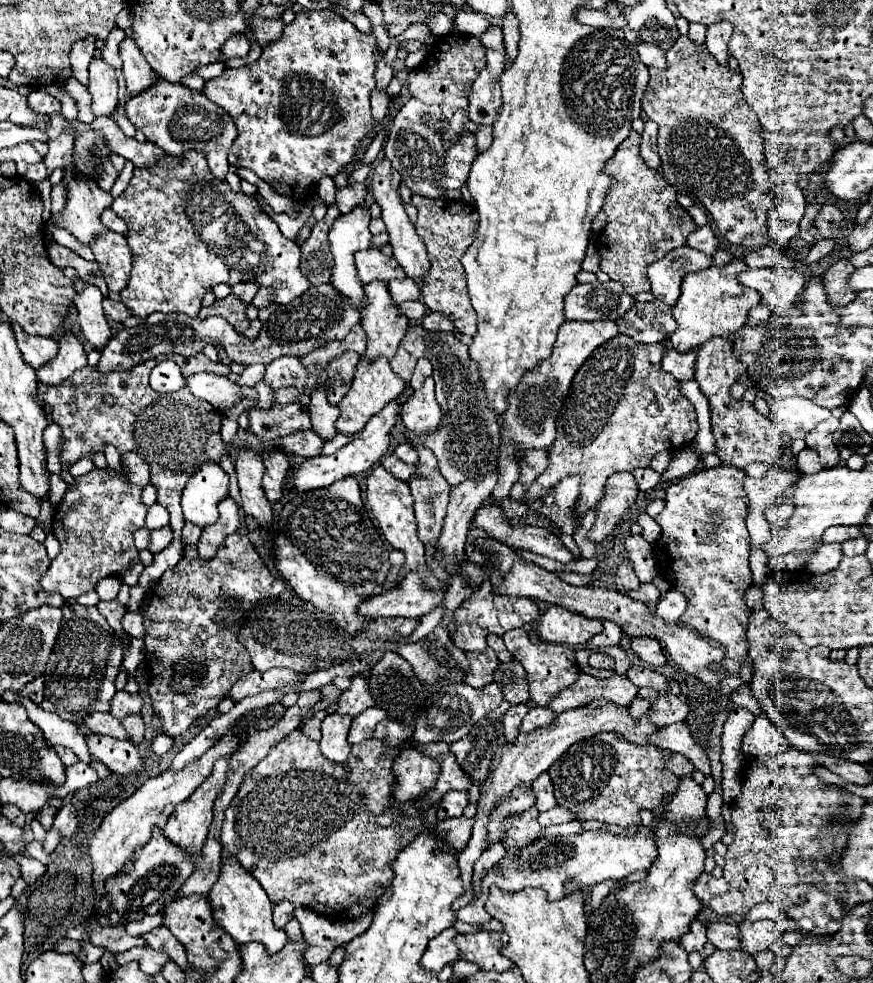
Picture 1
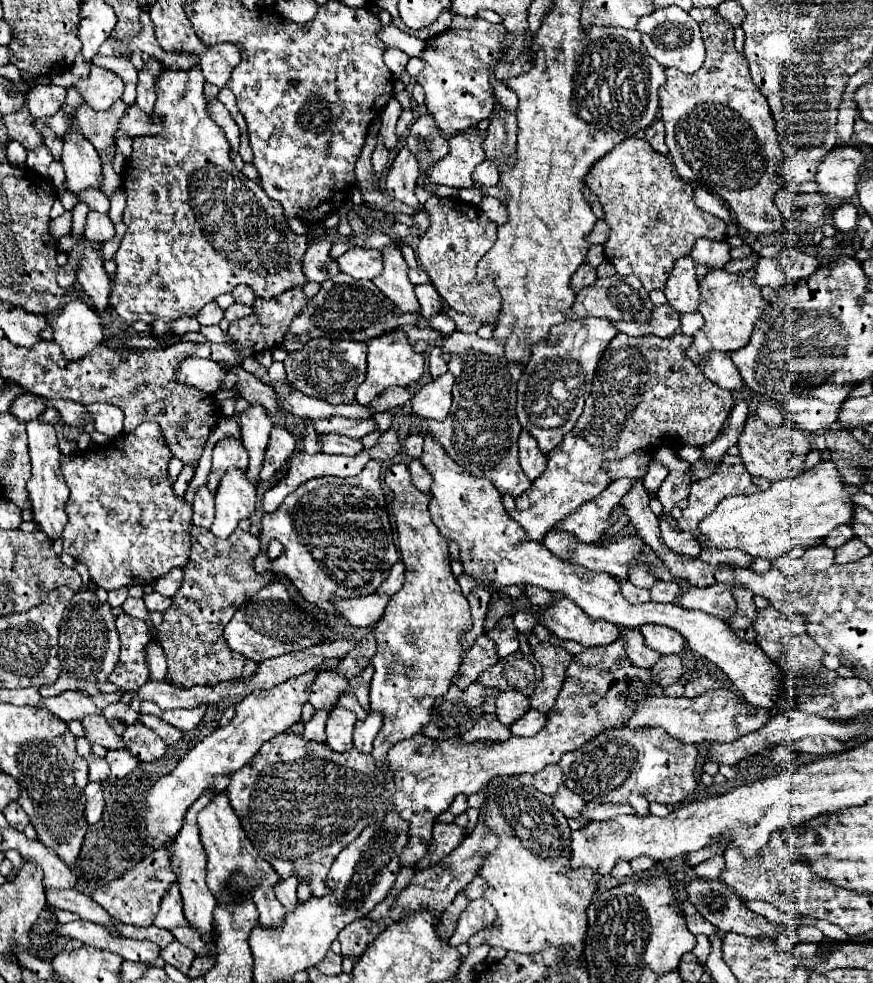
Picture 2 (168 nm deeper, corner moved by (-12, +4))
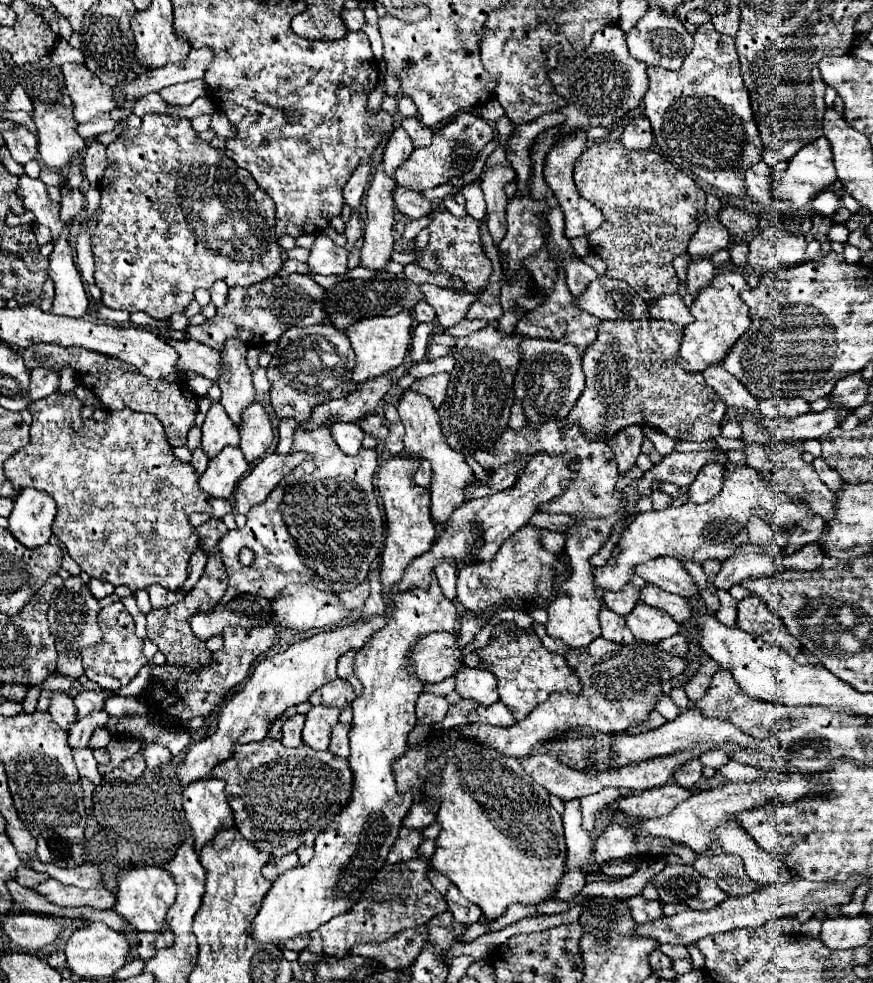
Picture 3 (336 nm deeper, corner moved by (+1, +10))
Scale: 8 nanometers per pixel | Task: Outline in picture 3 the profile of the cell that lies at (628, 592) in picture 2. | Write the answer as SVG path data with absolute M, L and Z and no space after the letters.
M626 584L626 586L624 586L622 590L618 590L618 592L614 592L614 590L604 592L604 604L606 604L610 610L618 612L620 616L628 616L628 614L632 612L632 608L636 606L638 598L640 598L640 588L634 586L634 584Z

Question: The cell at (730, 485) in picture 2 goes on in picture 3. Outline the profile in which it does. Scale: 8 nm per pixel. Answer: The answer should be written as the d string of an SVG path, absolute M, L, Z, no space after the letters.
M708 462L700 474L696 476L696 480L690 484L688 488L688 502L692 504L704 504L708 500L712 500L724 482L724 468L720 464Z

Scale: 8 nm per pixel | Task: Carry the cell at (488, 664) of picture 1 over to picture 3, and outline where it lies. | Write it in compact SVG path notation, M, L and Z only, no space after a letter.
M434 632L432 636L424 636L424 640L412 648L412 660L416 660L416 676L430 684L454 676L464 664L456 632Z

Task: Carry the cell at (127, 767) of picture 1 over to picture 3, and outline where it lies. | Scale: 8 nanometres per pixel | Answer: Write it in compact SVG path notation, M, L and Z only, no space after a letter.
M54 694L50 698L48 712L56 720L56 724L66 732L76 724L76 714L78 712L76 712L76 706L74 706L74 700L70 696L66 696L66 694Z

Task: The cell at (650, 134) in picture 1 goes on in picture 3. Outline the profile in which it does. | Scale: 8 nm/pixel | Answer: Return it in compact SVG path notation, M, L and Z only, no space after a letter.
M636 116L632 118L622 136L620 136L620 142L628 148L628 150L646 150L652 146L652 128L650 128L650 122L646 116Z

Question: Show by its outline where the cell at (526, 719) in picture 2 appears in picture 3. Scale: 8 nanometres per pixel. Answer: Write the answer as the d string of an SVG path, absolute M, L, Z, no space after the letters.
M492 704L492 706L478 706L478 712L472 712L470 722L474 724L490 724L490 726L498 726L498 728L508 728L512 724L516 724L516 718L512 714L512 710L506 708L506 704Z

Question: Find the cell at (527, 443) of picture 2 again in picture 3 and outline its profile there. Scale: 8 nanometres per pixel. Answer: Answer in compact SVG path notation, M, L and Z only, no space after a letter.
M514 404L512 406L512 416L510 416L510 424L508 424L514 432L520 432L524 426L526 426L526 420L524 420L524 412L520 408L520 404Z

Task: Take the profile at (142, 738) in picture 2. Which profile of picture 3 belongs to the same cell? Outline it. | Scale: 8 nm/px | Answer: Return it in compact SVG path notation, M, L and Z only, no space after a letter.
M144 742L142 752L144 752L146 766L148 766L150 770L152 770L152 768L158 768L158 766L162 766L162 764L166 764L166 762L172 760L170 750L164 748L164 746L158 744L158 742Z

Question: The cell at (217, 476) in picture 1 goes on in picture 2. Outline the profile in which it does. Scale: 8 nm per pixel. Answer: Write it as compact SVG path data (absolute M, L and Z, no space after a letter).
M239 438L219 440L213 448L213 468L211 468L211 474L207 480L207 488L211 492L215 492L229 466L247 468L247 464L249 464L249 454L245 454L245 448L241 446Z

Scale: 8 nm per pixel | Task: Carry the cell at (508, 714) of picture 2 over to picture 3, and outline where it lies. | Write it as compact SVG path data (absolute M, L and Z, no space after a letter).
M462 666L460 672L456 672L454 676L456 676L456 690L460 692L462 698L472 698L484 706L490 706L500 700L496 676L492 672Z

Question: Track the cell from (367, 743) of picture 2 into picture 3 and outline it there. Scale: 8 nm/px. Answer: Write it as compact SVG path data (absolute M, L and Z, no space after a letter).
M336 724L332 730L332 742L330 748L332 754L348 758L350 756L350 744L348 744L348 734L350 734L350 724Z

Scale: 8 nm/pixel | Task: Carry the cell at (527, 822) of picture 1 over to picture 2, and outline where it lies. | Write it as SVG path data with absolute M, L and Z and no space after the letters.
M505 776L505 778L493 778L489 786L485 786L485 826L493 830L499 838L499 846L483 858L481 868L477 870L479 876L487 880L485 898L495 906L497 918L493 926L487 926L468 941L468 946L479 946L484 942L491 946L501 946L505 950L525 952L525 954L537 954L545 948L557 946L571 946L569 952L565 952L567 958L579 958L583 954L583 940L587 930L587 906L591 904L591 898L597 890L597 880L593 870L589 868L577 868L569 870L569 842L571 842L571 828L567 824L567 818L553 810L553 798L547 794L537 792L533 786L525 786L517 780L517 776Z

